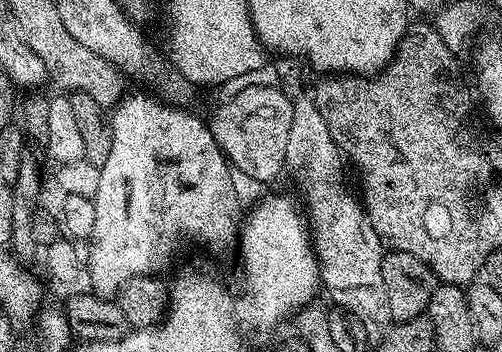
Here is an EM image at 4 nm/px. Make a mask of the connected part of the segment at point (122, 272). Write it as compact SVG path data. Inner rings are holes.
M126 93L121 101L111 110L111 125L113 135L111 136L111 152L107 160L101 165L99 176L99 192L95 192L93 200L93 236L88 243L89 246L89 282L92 293L98 294L100 298L113 298L127 280L144 274L160 275L160 270L165 270L173 262L177 254L177 245L181 242L181 234L210 246L213 250L225 250L229 245L236 243L239 238L239 214L237 218L237 186L233 183L235 179L231 163L225 157L225 153L219 148L215 136L209 131L204 121L200 122L193 114L188 114L188 109L172 105L160 97L149 94Z

